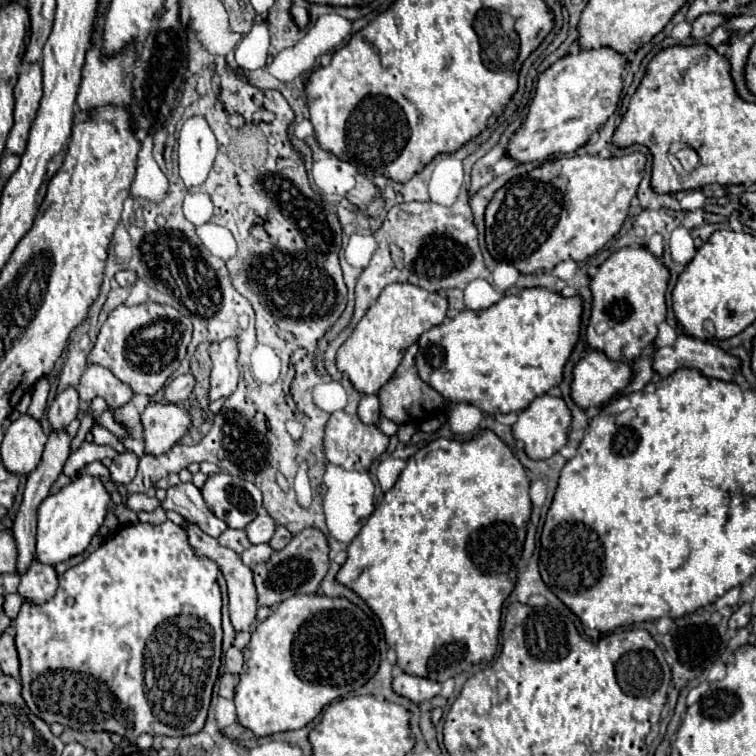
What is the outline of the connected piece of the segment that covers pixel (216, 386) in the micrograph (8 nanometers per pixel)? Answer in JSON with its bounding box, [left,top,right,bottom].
[208,339,238,401]

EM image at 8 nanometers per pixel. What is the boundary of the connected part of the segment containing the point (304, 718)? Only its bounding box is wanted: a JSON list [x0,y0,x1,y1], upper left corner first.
[234,595,380,737]

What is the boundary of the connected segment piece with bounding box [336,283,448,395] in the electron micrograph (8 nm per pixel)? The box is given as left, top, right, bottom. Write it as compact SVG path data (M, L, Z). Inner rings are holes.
M392 283L382 289L380 297L370 305L366 315L358 321L350 337L340 345L336 353L336 367L348 375L354 389L362 395L376 395L384 383L394 375L404 351L416 343L416 339L446 319L448 303L444 295L430 293L410 283Z

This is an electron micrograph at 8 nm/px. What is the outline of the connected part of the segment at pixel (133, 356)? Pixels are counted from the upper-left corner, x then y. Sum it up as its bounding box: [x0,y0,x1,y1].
[88,303,192,395]

